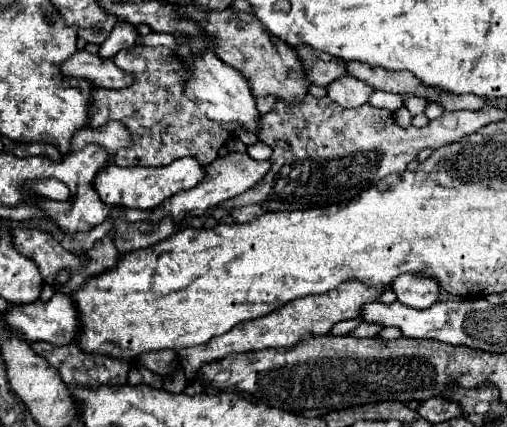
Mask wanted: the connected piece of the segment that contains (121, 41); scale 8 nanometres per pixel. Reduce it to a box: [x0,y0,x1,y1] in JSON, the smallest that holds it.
[99,23,139,57]

